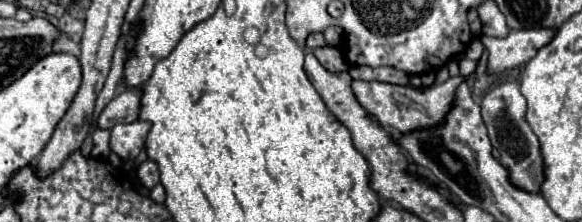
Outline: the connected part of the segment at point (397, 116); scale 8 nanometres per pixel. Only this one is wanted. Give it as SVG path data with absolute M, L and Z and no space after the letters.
M473 41L467 49L467 55L463 59L463 69L457 77L447 79L445 83L427 87L427 89L415 89L411 85L391 85L391 83L381 83L381 81L353 81L351 89L355 93L355 99L361 103L361 107L373 115L383 127L393 127L395 131L403 133L403 131L413 131L415 127L433 127L435 123L443 121L443 115L447 113L447 107L451 107L451 95L455 93L455 87L459 87L463 81L467 81L475 67L477 61L483 53L483 45L481 41Z

